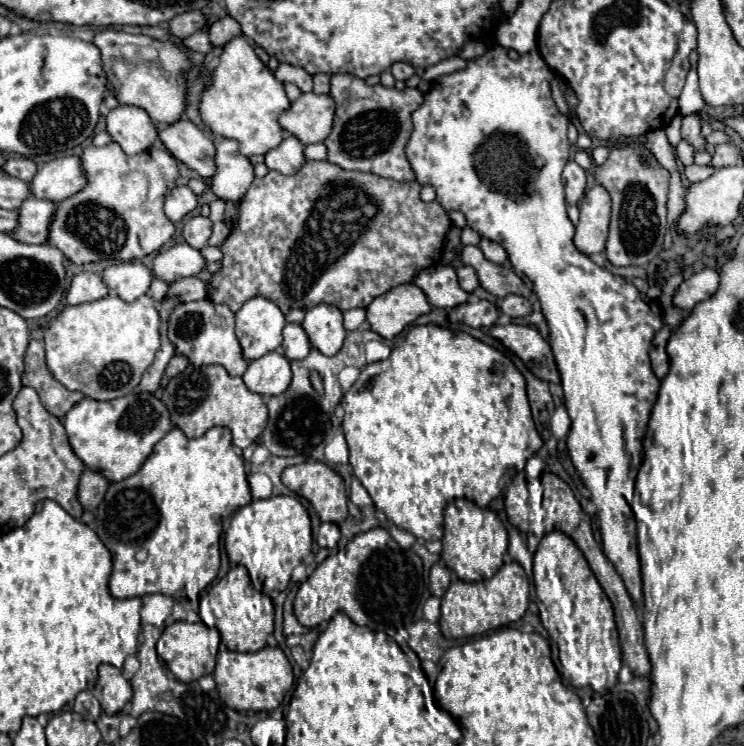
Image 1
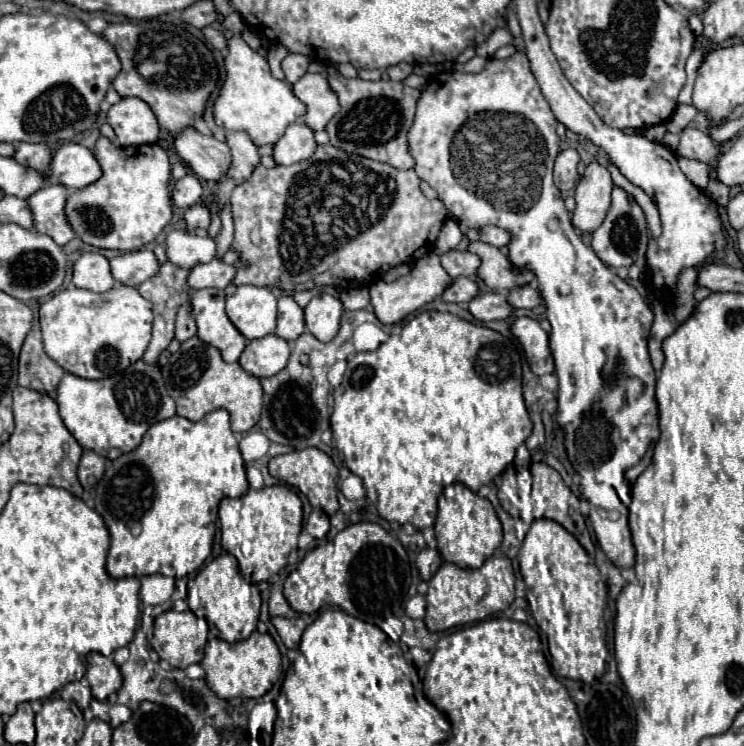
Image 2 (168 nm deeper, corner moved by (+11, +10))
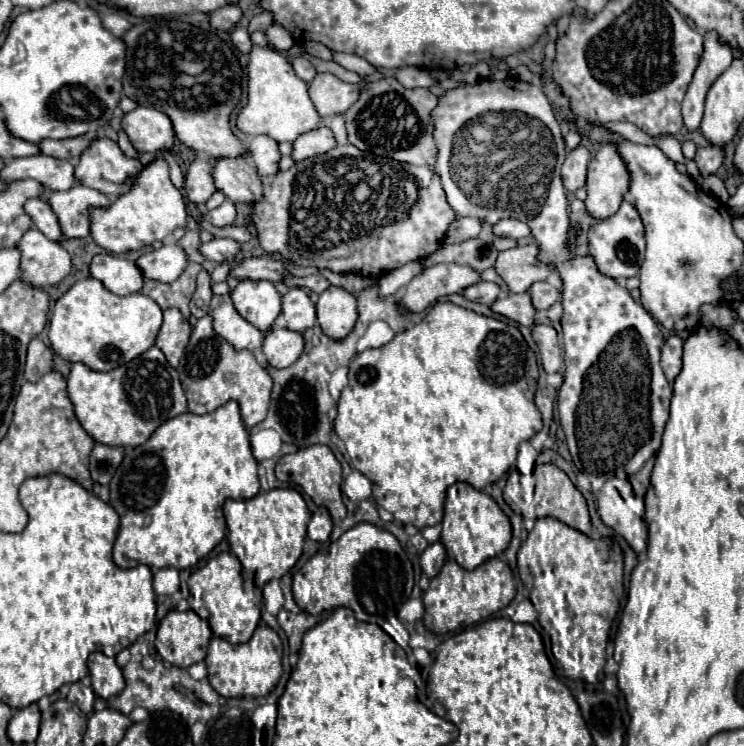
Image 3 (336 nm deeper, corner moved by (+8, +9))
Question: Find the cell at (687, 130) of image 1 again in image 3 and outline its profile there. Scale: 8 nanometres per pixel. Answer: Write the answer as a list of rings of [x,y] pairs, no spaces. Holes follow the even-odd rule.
[[[716,144],[698,148],[696,156],[694,156],[694,160],[696,160],[696,164],[698,164],[698,168],[700,168],[702,174],[714,174],[722,166],[724,158],[726,158],[724,148],[716,146]]]

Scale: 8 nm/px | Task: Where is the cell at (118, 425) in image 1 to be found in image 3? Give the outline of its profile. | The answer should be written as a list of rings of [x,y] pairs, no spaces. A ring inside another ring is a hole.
[[[156,346],[112,372],[94,372],[84,364],[72,364],[66,382],[68,398],[82,428],[94,442],[112,448],[140,446],[160,424],[188,412],[178,372],[166,362]]]

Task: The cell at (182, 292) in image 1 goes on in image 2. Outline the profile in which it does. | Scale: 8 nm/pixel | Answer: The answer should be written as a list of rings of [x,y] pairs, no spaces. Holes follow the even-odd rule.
[[[213,259],[211,263],[205,265],[195,265],[189,275],[189,285],[193,289],[203,289],[203,287],[215,287],[215,289],[225,289],[237,273],[235,265],[227,265],[219,259]]]

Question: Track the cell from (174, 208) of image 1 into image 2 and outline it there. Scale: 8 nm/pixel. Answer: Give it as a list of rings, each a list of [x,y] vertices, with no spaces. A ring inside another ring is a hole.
[[[185,175],[183,179],[175,181],[173,185],[173,203],[181,209],[187,209],[195,203],[201,201],[201,195],[203,195],[203,187],[201,187],[201,181],[197,175]]]

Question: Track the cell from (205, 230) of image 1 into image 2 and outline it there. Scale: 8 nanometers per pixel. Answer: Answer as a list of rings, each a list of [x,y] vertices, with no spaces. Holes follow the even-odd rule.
[[[197,203],[197,205],[193,205],[193,207],[187,209],[187,213],[185,213],[185,223],[187,223],[189,229],[195,229],[195,227],[207,229],[209,223],[211,223],[211,213],[209,213],[207,207],[203,207],[201,203]]]

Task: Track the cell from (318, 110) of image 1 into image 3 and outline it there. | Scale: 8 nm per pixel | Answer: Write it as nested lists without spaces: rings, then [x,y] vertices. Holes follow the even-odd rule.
[[[316,74],[312,82],[308,82],[310,98],[316,106],[320,118],[330,118],[336,114],[344,114],[348,106],[352,106],[360,94],[358,84],[346,84],[334,74]]]

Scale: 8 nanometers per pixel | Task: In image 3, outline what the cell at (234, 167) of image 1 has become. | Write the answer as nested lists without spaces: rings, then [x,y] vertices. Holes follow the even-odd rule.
[[[252,136],[246,140],[246,150],[258,170],[258,176],[270,176],[278,170],[278,144],[268,136]]]

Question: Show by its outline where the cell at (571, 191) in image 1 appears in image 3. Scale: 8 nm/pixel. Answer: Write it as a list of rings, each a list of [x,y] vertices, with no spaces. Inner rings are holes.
[[[584,146],[574,148],[562,166],[562,180],[564,180],[564,188],[570,192],[576,192],[580,186],[584,186],[586,182],[586,166],[590,160],[590,152]]]

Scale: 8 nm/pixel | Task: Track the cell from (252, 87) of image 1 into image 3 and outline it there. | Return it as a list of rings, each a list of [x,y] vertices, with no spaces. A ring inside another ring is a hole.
[[[252,46],[248,62],[248,104],[240,110],[236,126],[244,134],[266,134],[276,142],[294,142],[300,134],[320,126],[320,116],[308,96],[308,86],[296,78],[284,54],[272,48]]]

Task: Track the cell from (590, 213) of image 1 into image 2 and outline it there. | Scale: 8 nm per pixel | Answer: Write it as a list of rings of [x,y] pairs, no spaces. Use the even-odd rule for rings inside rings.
[[[593,161],[585,167],[585,173],[583,177],[579,179],[577,183],[577,191],[575,191],[575,201],[577,201],[577,207],[573,211],[573,225],[583,231],[583,233],[593,233],[605,219],[607,211],[609,211],[609,205],[611,205],[611,189],[613,189],[613,179],[611,179],[611,173],[607,167],[603,167],[601,163]]]

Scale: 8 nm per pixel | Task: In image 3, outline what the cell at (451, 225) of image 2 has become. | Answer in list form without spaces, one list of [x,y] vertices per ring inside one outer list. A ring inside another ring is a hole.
[[[456,218],[450,224],[444,242],[446,244],[458,244],[458,242],[476,238],[478,232],[480,232],[480,220],[476,220],[476,218]]]

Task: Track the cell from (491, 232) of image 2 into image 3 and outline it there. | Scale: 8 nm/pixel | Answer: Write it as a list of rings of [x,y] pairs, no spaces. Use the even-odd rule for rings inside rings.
[[[506,218],[506,220],[500,220],[498,224],[494,224],[494,236],[500,236],[500,238],[524,238],[528,236],[530,230],[524,222],[520,220],[512,220],[512,218]]]

